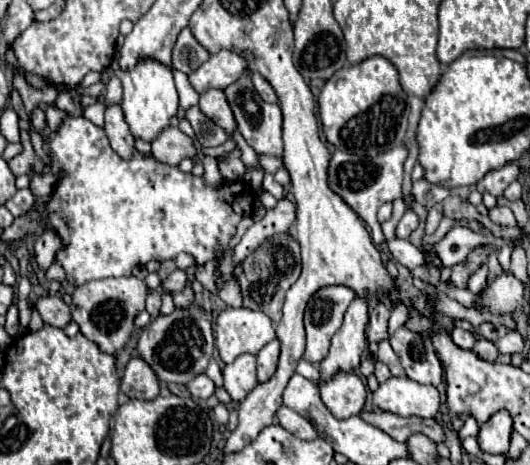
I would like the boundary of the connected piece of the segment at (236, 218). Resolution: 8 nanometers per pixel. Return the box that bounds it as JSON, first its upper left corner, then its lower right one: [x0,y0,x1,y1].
[41,117,255,287]

